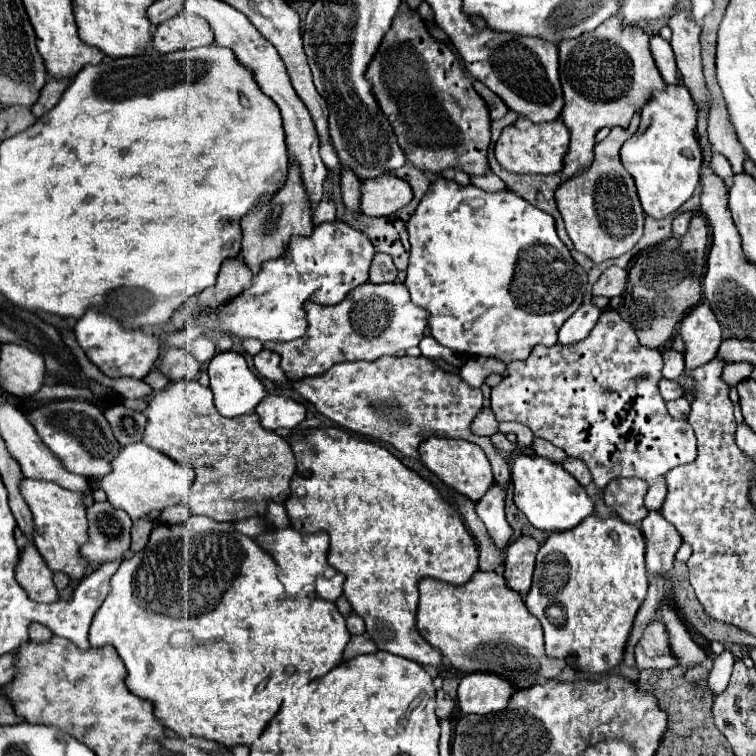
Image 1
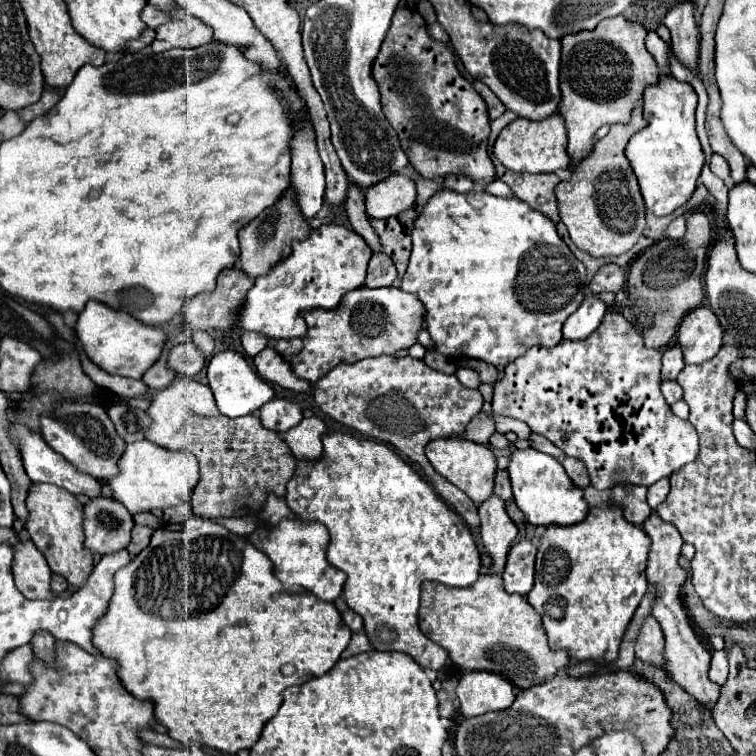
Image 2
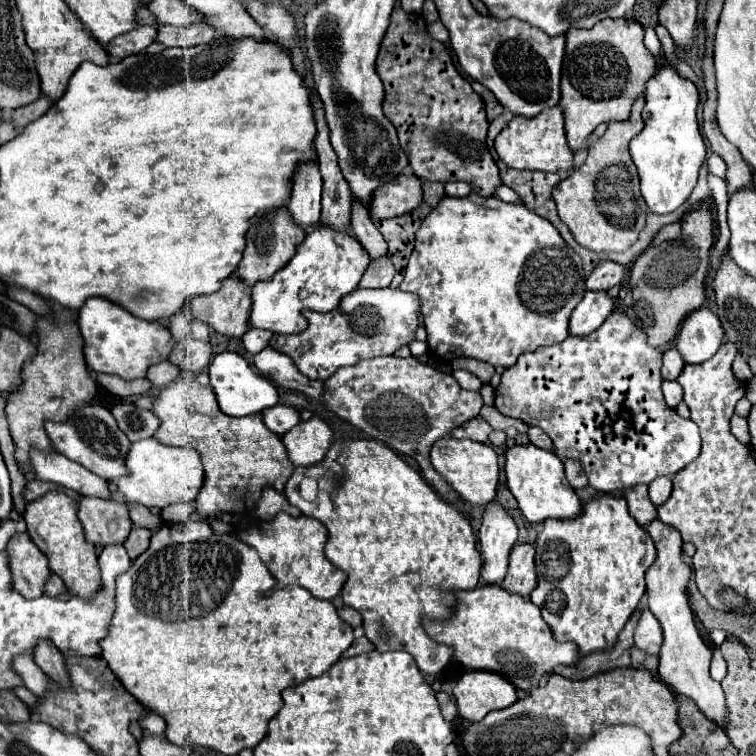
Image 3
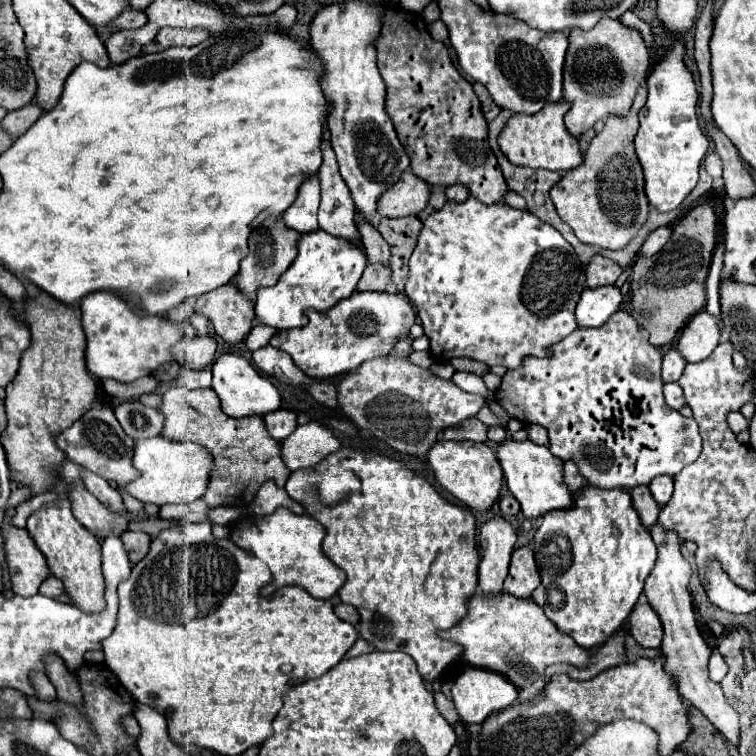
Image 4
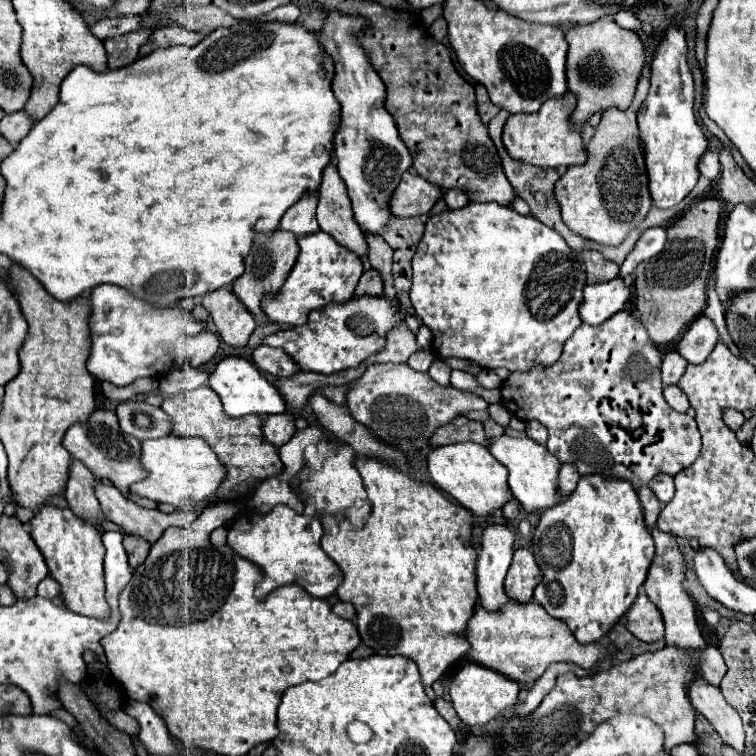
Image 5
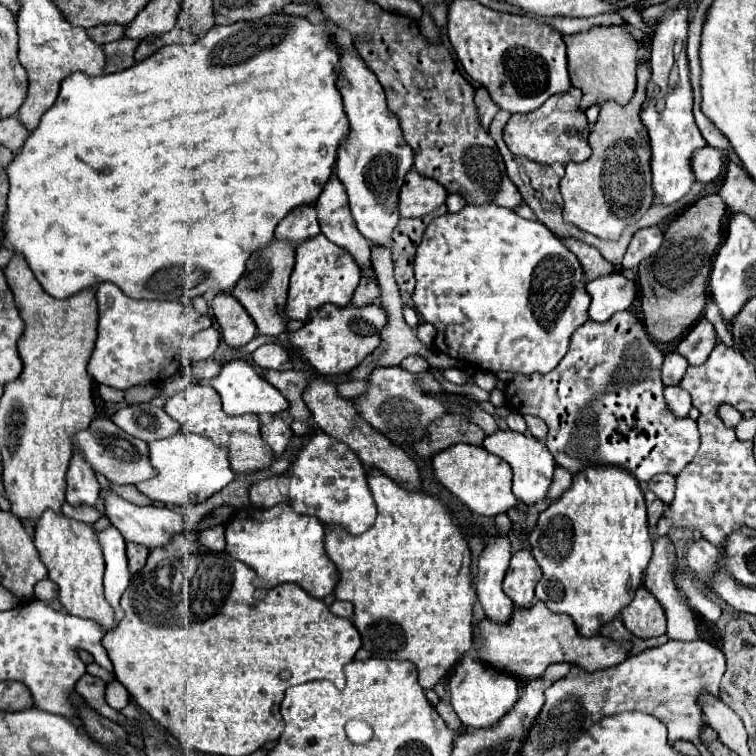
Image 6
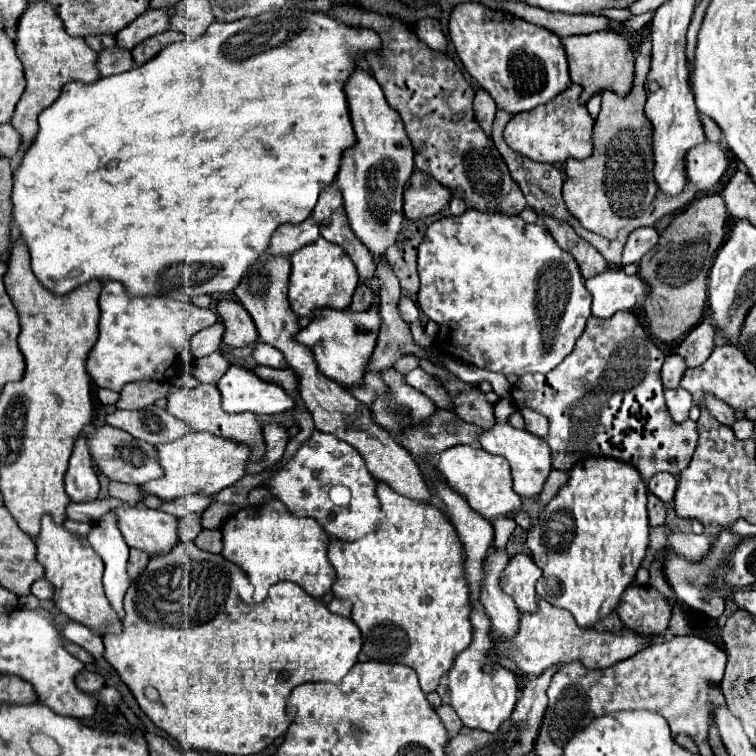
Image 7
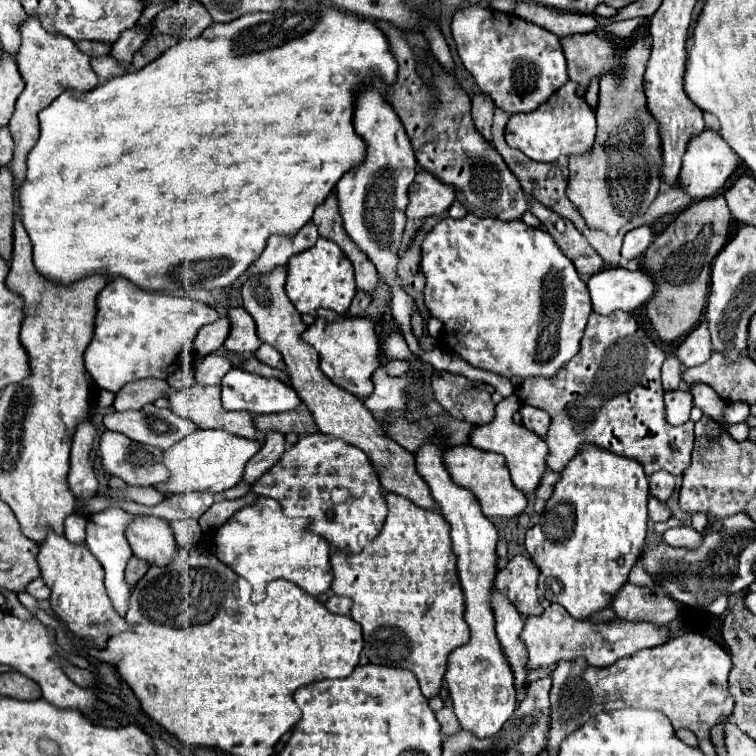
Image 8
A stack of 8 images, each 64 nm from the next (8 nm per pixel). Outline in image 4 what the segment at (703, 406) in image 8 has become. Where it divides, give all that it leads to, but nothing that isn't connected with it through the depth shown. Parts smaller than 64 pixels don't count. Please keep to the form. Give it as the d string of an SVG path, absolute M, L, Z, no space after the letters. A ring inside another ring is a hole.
M730 412L730 414L728 414L728 426L730 426L730 430L732 430L734 434L738 434L738 432L742 432L744 428L748 428L748 420L746 420L740 412Z

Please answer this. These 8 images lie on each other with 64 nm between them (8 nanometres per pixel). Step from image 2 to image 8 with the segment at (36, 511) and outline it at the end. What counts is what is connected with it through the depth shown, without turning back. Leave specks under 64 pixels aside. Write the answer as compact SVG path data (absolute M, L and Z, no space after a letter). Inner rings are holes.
M50 530L38 552L38 566L44 584L48 584L52 592L50 606L54 614L66 622L72 634L92 642L98 650L104 650L112 636L132 630L132 626L112 608L104 588L104 570L84 544L72 544L64 536L58 536Z

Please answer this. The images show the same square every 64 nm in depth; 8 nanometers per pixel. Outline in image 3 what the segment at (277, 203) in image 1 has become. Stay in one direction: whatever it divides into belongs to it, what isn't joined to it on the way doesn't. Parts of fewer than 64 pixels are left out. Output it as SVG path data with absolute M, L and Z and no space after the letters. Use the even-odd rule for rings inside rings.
M286 208L266 212L248 230L248 234L246 234L248 244L246 244L246 250L244 250L244 258L240 260L238 272L234 276L240 278L250 288L260 280L272 280L274 272L280 270L284 262L290 262L290 258L296 254L296 246L304 240L304 236L306 236L306 232L298 224L294 224L294 220L288 216Z

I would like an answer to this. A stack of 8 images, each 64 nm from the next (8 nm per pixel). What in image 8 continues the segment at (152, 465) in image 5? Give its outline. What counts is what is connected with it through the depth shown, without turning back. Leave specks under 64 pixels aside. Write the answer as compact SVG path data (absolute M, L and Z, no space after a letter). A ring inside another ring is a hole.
M196 430L178 444L174 444L170 450L166 450L164 464L172 472L170 480L160 484L158 488L168 494L180 494L180 492L224 492L232 486L236 486L242 480L242 472L246 462L262 448L262 442L258 440L246 440L242 436L228 434L224 430Z

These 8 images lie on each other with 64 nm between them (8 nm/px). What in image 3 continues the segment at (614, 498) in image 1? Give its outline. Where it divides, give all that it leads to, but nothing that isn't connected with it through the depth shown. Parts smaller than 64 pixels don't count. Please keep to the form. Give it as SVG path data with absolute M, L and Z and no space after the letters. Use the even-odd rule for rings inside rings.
M638 484L636 488L628 488L622 492L622 496L628 500L628 508L630 514L636 518L636 522L646 528L646 524L650 524L656 518L656 506L648 500L648 486Z

